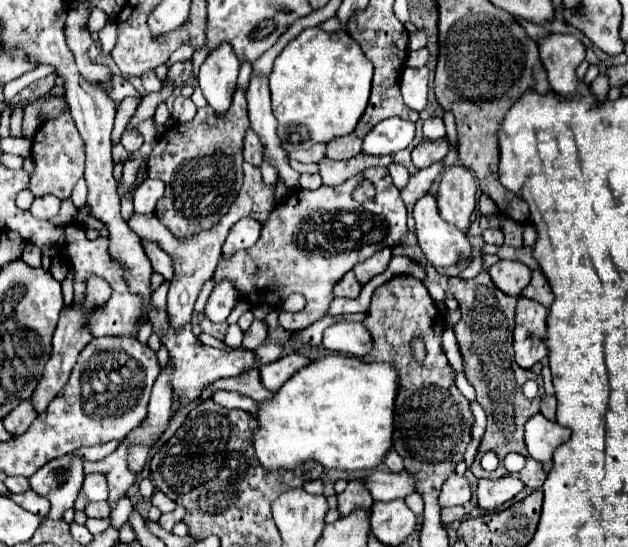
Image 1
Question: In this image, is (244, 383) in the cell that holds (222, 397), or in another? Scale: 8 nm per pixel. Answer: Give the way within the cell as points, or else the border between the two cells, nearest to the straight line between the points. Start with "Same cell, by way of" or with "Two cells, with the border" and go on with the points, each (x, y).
Two cells, with the border (213, 391), (222, 389), (227, 391), (239, 392), (240, 394), (248, 396), (248, 398), (251, 398), (252, 400), (255, 400), (258, 403)

